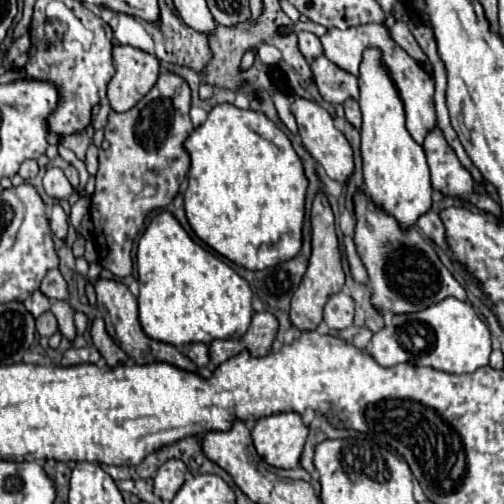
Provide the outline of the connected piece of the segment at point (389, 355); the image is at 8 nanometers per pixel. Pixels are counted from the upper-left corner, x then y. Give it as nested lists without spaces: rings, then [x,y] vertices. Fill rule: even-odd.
[[[444,298],[420,312],[392,314],[392,322],[374,334],[370,354],[382,366],[414,362],[448,374],[466,374],[488,366],[492,340],[488,326],[476,316],[474,308],[456,298]]]

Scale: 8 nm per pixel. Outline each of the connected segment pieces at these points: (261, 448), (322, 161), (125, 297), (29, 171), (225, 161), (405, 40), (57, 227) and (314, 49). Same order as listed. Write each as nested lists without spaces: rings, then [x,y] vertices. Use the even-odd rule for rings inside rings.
[[[296,412],[256,420],[252,440],[258,456],[274,468],[296,468],[308,436],[308,426]]]
[[[296,98],[292,100],[290,104],[290,110],[296,118],[296,124],[298,124],[298,134],[302,138],[302,144],[304,148],[312,154],[312,158],[326,170],[326,174],[332,178],[332,180],[338,180],[338,182],[346,182],[354,170],[354,162],[352,162],[352,148],[348,144],[348,140],[344,138],[344,134],[334,126],[334,120],[332,116],[322,108],[318,106],[316,102],[312,100],[306,100],[306,98]]]
[[[98,278],[94,282],[94,290],[96,290],[96,306],[106,322],[106,330],[112,336],[112,340],[136,362],[136,364],[150,364],[150,362],[170,362],[182,370],[190,370],[196,372],[198,368],[172,344],[166,342],[158,342],[152,340],[150,336],[144,334],[140,322],[138,322],[138,304],[136,304],[136,296],[128,290],[126,284],[118,282],[118,280],[106,280],[106,278]]]
[[[24,160],[24,162],[20,164],[20,170],[18,170],[18,174],[20,174],[24,180],[30,180],[30,178],[34,178],[34,176],[38,174],[38,164],[36,164],[36,160]]]
[[[218,104],[208,114],[208,120],[190,134],[184,146],[192,160],[188,188],[184,192],[184,208],[194,234],[202,242],[248,270],[276,266],[300,252],[308,180],[290,140],[272,120],[256,110],[238,110],[232,104]]]
[[[400,20],[400,22],[396,22],[396,26],[390,30],[390,36],[394,38],[394,42],[402,48],[402,50],[406,50],[428,74],[432,74],[432,66],[430,66],[430,62],[428,62],[428,58],[426,58],[426,54],[424,54],[424,50],[418,46],[418,42],[416,42],[416,38],[414,38],[414,34],[410,32],[410,28],[406,26],[406,22],[404,20]]]
[[[58,204],[52,206],[52,214],[50,214],[50,230],[52,230],[54,234],[62,234],[62,238],[64,238],[66,232],[68,232],[68,216],[64,214],[64,210],[62,210]]]
[[[298,32],[298,48],[308,62],[322,54],[322,44],[318,42],[318,36],[312,32]]]

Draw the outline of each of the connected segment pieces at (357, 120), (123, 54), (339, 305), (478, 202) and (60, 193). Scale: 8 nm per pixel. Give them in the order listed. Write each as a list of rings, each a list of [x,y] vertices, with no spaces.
[[[348,98],[344,102],[344,112],[346,112],[346,120],[356,128],[360,130],[360,124],[362,124],[362,116],[360,116],[360,106],[354,98]]]
[[[114,46],[112,54],[116,74],[108,82],[108,102],[112,110],[126,112],[156,84],[160,60],[134,46]]]
[[[342,290],[328,298],[324,306],[324,322],[330,330],[344,330],[354,320],[354,300],[352,296]]]
[[[436,126],[424,138],[424,150],[428,166],[432,172],[432,188],[450,198],[468,201],[478,210],[486,210],[500,220],[500,206],[486,194],[477,194],[473,190],[471,173],[460,164],[454,150],[444,140],[442,130]]]
[[[48,168],[44,174],[44,190],[52,198],[68,198],[72,194],[72,186],[60,168]]]

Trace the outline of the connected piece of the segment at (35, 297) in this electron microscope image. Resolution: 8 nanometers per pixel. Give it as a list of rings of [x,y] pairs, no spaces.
[[[36,290],[36,292],[24,302],[24,306],[26,306],[26,310],[30,310],[30,312],[34,314],[34,318],[36,318],[36,316],[44,314],[46,310],[50,310],[52,302],[50,302],[50,298],[46,298],[40,290]]]

